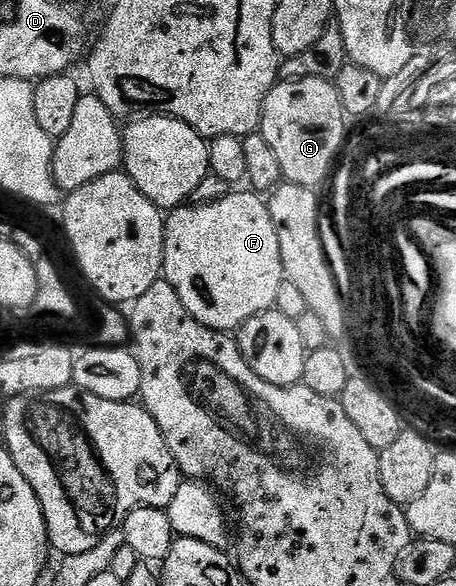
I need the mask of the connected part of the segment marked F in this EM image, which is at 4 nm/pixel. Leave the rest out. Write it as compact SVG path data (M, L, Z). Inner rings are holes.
M235 190L220 201L175 207L165 216L163 276L184 301L184 309L213 331L237 332L252 317L271 310L284 281L280 237L276 237L267 200L253 190L245 190Z

